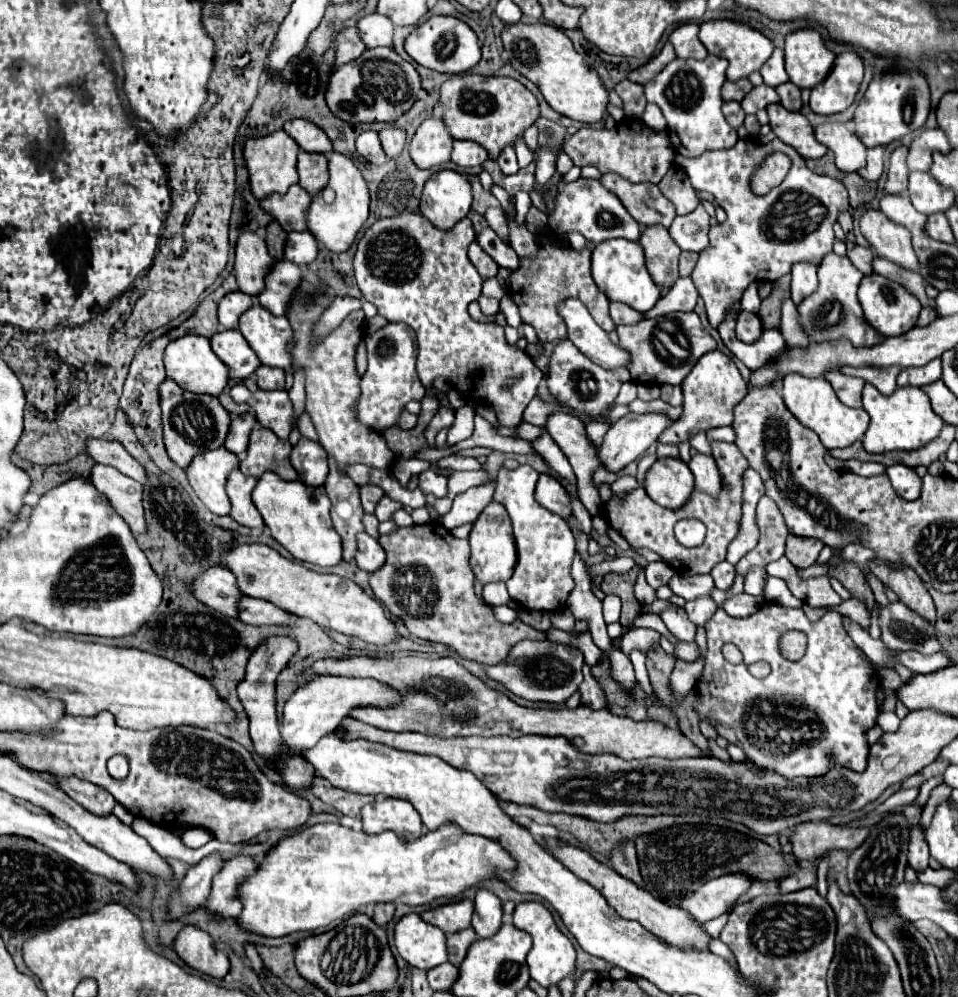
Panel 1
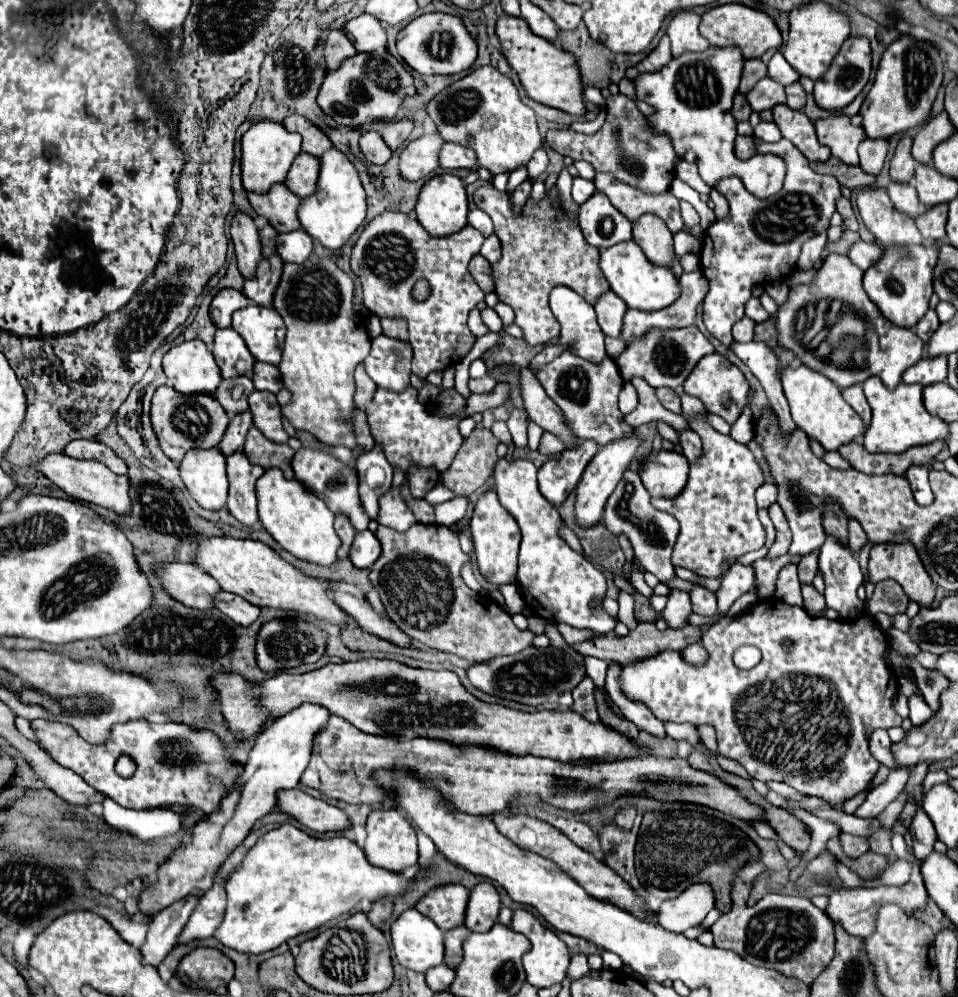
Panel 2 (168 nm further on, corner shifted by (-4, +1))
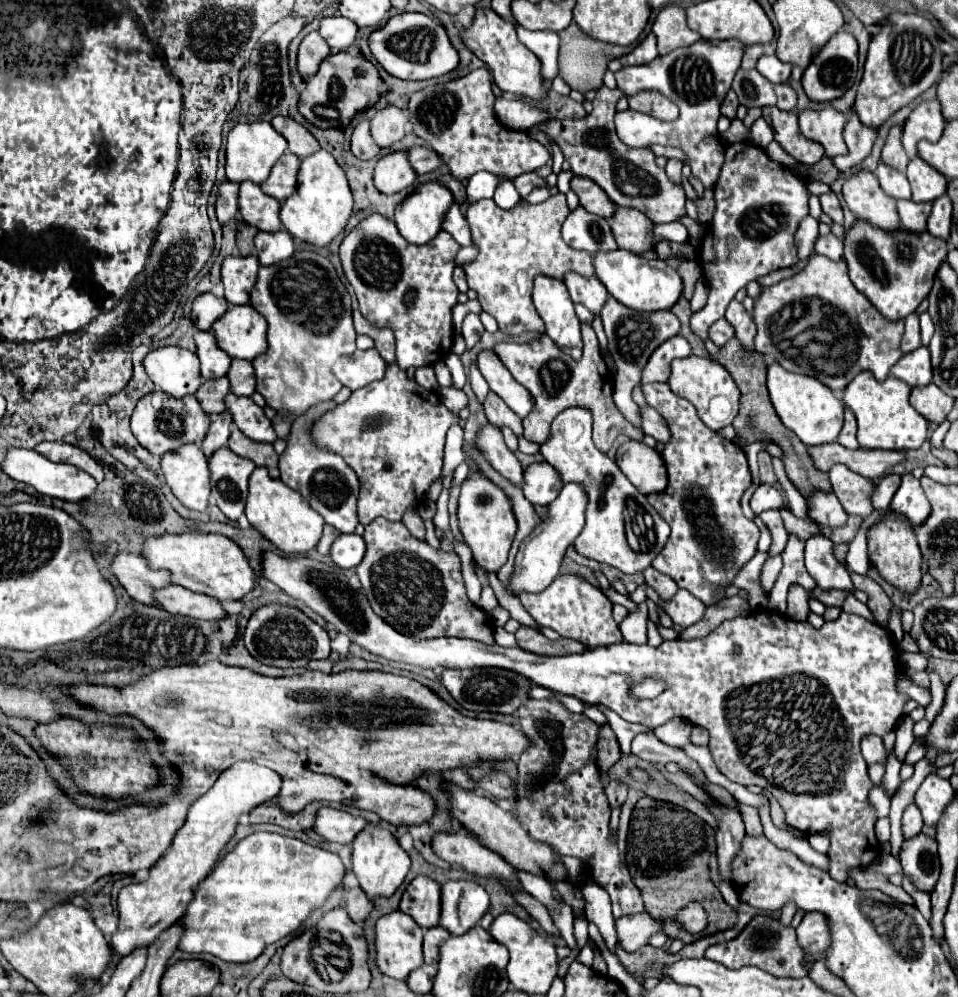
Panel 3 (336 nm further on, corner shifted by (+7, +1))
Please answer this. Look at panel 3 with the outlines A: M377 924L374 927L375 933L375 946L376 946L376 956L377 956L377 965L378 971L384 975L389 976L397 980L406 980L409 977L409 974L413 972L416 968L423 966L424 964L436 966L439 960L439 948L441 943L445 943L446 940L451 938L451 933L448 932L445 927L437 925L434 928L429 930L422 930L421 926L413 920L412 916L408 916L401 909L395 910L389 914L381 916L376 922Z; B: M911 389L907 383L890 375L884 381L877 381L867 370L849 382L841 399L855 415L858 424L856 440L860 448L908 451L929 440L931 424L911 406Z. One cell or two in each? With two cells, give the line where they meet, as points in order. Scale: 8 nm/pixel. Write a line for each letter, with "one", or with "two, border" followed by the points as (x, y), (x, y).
A: two, border (424, 931), (422, 941), (424, 962)
B: one

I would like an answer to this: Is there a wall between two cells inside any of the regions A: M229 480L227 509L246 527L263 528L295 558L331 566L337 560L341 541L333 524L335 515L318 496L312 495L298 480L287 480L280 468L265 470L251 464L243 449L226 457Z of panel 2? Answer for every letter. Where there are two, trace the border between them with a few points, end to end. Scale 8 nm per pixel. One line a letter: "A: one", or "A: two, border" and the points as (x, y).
A: two, border (265, 470), (254, 484), (259, 525)

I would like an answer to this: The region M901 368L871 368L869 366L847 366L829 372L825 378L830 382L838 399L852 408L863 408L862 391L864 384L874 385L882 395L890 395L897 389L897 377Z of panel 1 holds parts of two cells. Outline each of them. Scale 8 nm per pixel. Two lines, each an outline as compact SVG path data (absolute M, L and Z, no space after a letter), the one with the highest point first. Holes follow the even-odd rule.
M847 366L839 371L846 376L860 378L865 384L874 385L874 388L880 391L882 395L888 396L897 389L897 377L901 372L901 368L897 366L888 366L888 368Z
M839 370L829 372L825 378L830 382L838 399L852 408L863 408L862 391L865 382L860 378L846 376Z

